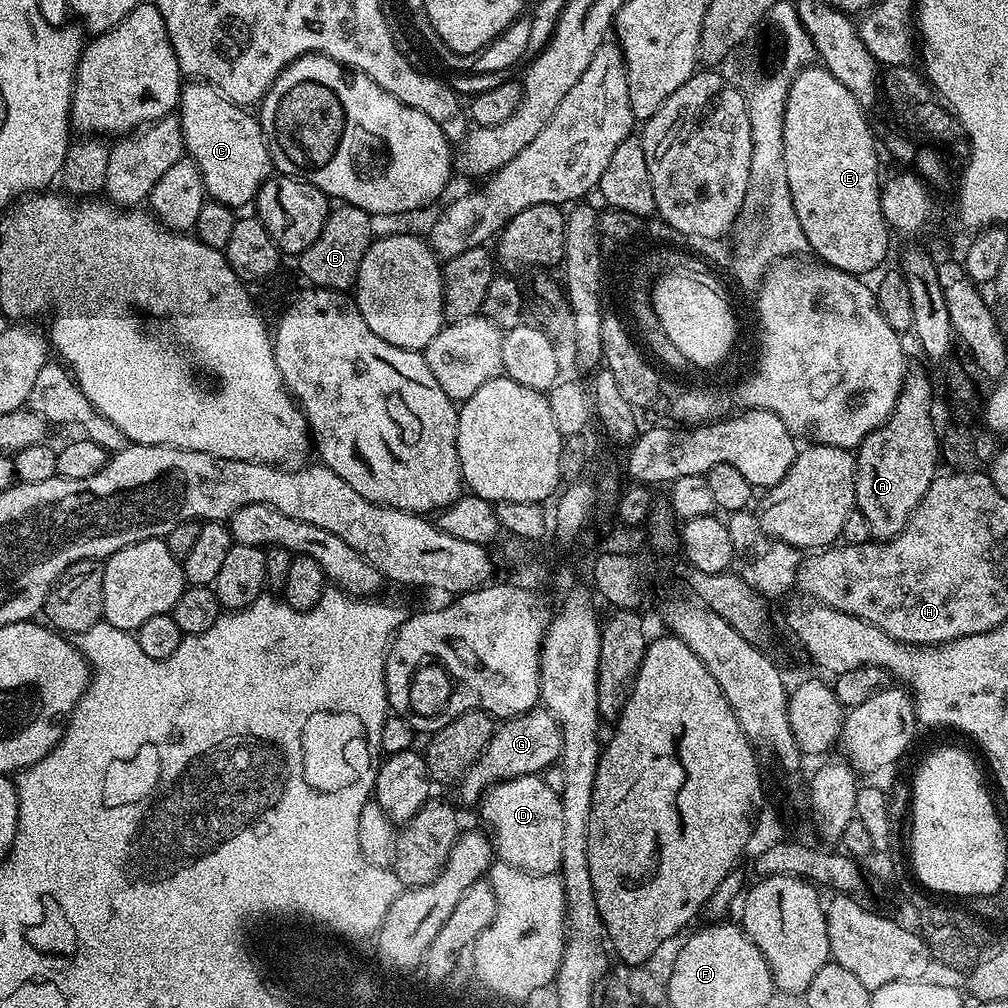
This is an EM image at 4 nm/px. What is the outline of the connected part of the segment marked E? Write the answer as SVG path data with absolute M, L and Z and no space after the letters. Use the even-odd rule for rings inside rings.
M822 66L804 68L798 74L798 78L794 78L794 82L790 86L790 94L786 98L786 110L784 111L786 182L790 182L790 198L794 202L794 214L798 214L798 222L802 222L802 234L806 234L809 249L813 253L816 251L820 255L817 257L823 263L828 264L831 268L837 268L858 277L863 277L864 272L874 271L887 258L888 235L890 235L890 229L888 223L884 220L882 206L880 205L882 175L880 176L880 160L876 157L876 140L872 137L872 128L868 125L864 112L865 109L854 98L854 94L850 94L850 90L846 90L846 86L842 86L842 82L838 82L838 78L834 78L834 74L830 74Z

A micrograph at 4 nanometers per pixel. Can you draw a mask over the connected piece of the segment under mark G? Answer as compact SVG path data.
M537 706L520 716L503 721L495 729L485 751L465 770L464 776L458 781L461 802L472 806L479 805L484 793L492 785L501 784L503 780L543 773L559 761L562 750L563 732L559 722L554 714L543 706Z

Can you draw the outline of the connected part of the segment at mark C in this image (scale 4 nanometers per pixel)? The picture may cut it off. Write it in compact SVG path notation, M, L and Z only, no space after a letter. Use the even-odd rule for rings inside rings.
M192 78L181 87L178 115L182 126L182 138L184 139L184 151L198 166L202 174L205 193L211 199L225 204L233 210L240 210L243 204L251 205L255 201L260 187L273 175L272 155L268 149L268 143L260 129L260 121L252 116L247 107L235 104L233 100L227 100L213 84L207 84L199 78Z

